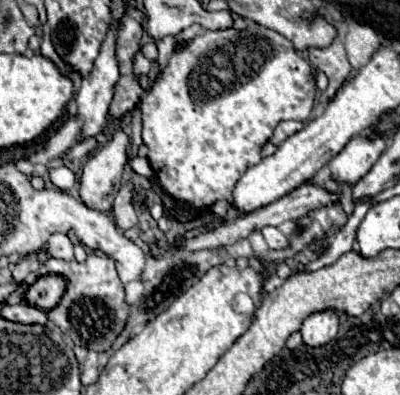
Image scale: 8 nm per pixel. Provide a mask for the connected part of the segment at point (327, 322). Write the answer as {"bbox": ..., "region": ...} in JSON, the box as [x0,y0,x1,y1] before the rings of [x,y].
{"bbox":[300,309,338,347],"region":[[[334,309],[312,313],[302,323],[300,333],[302,333],[306,345],[312,345],[312,347],[326,345],[338,333],[338,313]]]}

